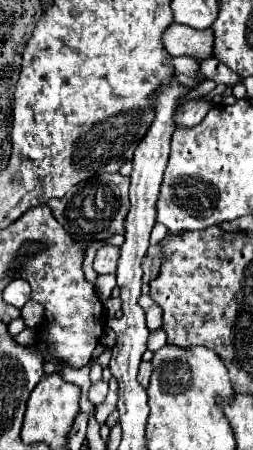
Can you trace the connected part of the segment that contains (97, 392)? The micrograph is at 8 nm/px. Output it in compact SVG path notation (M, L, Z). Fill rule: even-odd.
M99 381L99 383L91 385L91 389L89 389L89 401L91 401L93 405L103 403L105 395L107 395L107 383L105 383L105 381Z

